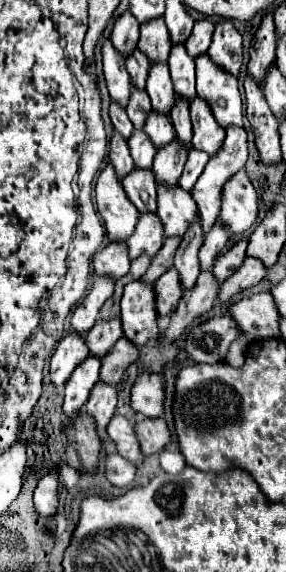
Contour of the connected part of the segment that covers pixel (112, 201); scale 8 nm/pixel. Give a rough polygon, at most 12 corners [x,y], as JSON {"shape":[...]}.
{"shape":[[111,163],[99,173],[97,209],[109,241],[127,241],[139,211]]}

